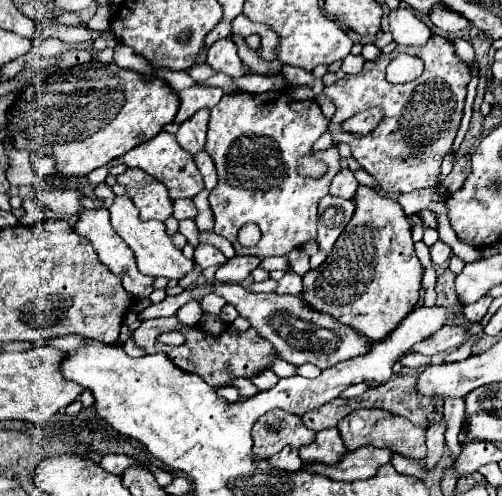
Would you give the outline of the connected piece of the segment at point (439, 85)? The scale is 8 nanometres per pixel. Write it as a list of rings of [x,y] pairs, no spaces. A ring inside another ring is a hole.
[[[433,34],[427,44],[413,46],[411,50],[413,56],[423,60],[423,74],[409,84],[389,84],[385,80],[385,68],[399,52],[403,52],[403,46],[397,46],[393,54],[381,54],[377,60],[365,62],[359,74],[347,74],[335,84],[325,86],[325,92],[337,106],[337,112],[329,124],[333,144],[345,142],[351,148],[353,158],[359,162],[359,166],[377,178],[381,192],[389,194],[439,186],[441,160],[453,146],[463,116],[467,84],[471,80],[471,70],[455,54],[453,44],[447,38]],[[373,106],[383,108],[385,118],[371,136],[353,138],[341,130],[343,120]],[[417,146],[423,146],[423,154],[419,154]]]

